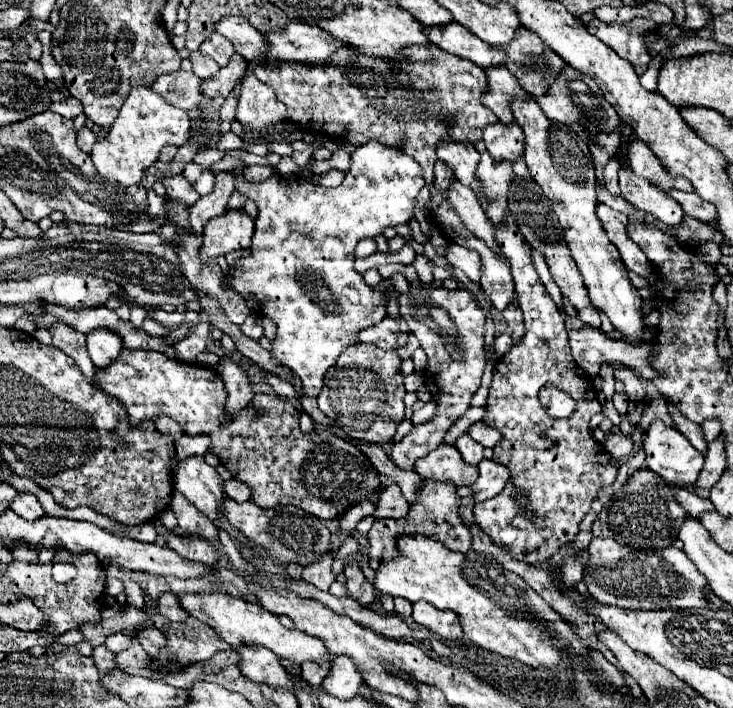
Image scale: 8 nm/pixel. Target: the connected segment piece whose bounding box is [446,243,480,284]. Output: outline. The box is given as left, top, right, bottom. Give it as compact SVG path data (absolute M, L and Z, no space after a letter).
M450 243L446 248L446 258L452 266L458 266L460 270L464 270L464 274L468 274L468 278L474 284L480 282L480 256L476 251Z

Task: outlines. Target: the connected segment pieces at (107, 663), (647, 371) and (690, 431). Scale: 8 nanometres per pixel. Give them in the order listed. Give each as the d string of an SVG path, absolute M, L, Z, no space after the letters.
M98 646L98 648L92 652L92 660L96 662L96 668L101 676L110 672L112 668L116 668L116 664L114 664L114 654L112 654L110 650L106 650L104 646Z
M586 326L582 330L570 330L570 348L574 362L588 372L590 376L598 376L602 364L624 364L640 372L644 380L652 380L656 376L654 368L648 364L648 344L632 346L624 340L608 338L600 328Z
M670 404L670 414L672 414L672 420L674 420L676 428L692 442L692 446L694 446L698 452L706 454L706 452L708 452L708 440L704 440L704 430L702 430L702 426L700 426L700 424L694 424L694 422L690 422L690 420L686 420L672 404Z

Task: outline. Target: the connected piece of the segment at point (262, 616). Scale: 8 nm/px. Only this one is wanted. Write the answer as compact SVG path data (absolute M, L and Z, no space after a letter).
M178 594L184 610L188 610L194 618L210 624L220 638L224 638L230 646L254 646L254 648L268 648L278 658L292 660L294 664L302 662L318 662L318 664L332 664L334 656L328 656L328 648L324 648L324 640L316 640L300 630L288 630L280 624L278 616L264 610L260 604L250 604L242 598L230 594Z

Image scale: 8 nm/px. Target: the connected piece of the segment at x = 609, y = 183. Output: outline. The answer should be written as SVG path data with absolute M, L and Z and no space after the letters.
M610 158L608 164L604 166L604 182L606 190L614 196L620 196L620 186L618 186L618 172L622 168L622 162L618 158Z

